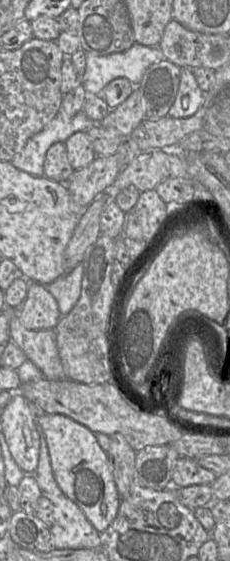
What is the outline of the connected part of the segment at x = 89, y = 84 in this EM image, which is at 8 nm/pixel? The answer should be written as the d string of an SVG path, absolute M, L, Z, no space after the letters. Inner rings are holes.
M138 43L124 52L97 56L85 52L86 69L81 85L87 93L100 95L103 88L116 78L126 78L137 87L149 66L165 60L158 46L148 47Z

